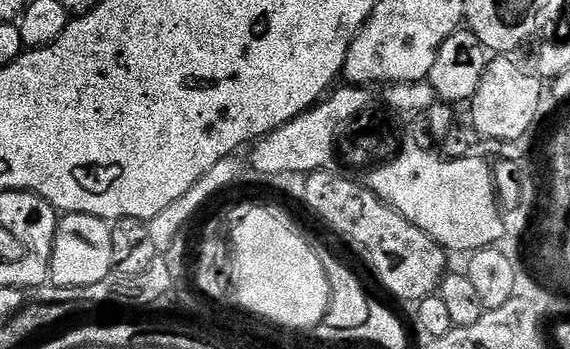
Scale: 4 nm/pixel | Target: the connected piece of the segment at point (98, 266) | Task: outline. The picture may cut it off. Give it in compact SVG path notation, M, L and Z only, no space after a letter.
M64 214L56 228L52 249L50 282L66 288L86 288L86 284L105 282L114 270L114 240L111 225L89 214Z

